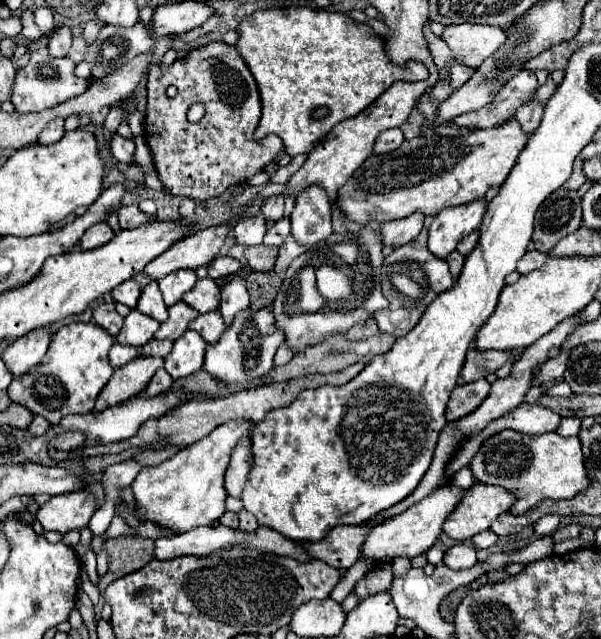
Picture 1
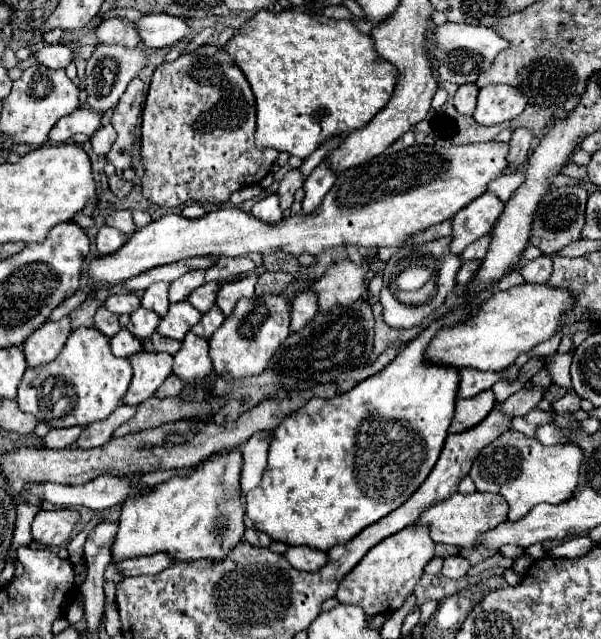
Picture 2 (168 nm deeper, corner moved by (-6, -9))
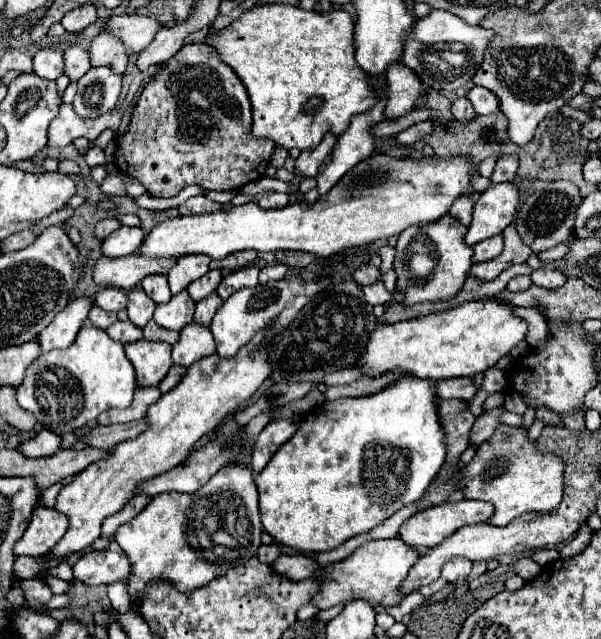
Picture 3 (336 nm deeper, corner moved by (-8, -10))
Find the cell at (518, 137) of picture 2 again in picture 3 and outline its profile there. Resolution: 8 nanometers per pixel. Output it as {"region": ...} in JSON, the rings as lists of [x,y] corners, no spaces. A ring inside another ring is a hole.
{"region":[[[502,157],[496,161],[496,167],[494,167],[494,173],[490,177],[492,185],[498,185],[502,181],[512,181],[514,175],[516,175],[516,169],[518,169],[518,159],[514,157]]]}

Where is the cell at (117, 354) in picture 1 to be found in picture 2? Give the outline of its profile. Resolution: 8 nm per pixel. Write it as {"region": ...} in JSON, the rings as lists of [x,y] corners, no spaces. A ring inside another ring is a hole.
{"region":[[[122,328],[120,334],[116,334],[110,340],[110,346],[112,346],[112,354],[118,358],[130,358],[132,354],[138,354],[142,350],[142,342],[134,338],[126,328]]]}

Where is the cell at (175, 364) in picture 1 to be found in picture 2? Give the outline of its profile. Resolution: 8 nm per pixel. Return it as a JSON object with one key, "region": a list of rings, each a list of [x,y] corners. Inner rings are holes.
{"region":[[[188,332],[182,340],[182,348],[174,356],[174,374],[184,382],[192,384],[212,374],[212,360],[208,356],[208,342]]]}

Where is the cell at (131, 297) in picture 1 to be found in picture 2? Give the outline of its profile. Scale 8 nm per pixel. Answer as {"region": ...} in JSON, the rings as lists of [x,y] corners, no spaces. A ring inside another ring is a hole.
{"region":[[[114,294],[110,296],[104,306],[114,312],[114,314],[132,314],[134,310],[138,310],[142,304],[140,304],[140,298],[136,298],[134,294]]]}

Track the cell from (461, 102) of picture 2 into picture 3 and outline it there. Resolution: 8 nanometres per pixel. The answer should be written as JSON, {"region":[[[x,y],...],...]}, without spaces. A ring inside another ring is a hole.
{"region":[[[458,97],[452,103],[452,115],[460,123],[470,123],[470,121],[476,119],[476,111],[470,107],[470,101],[466,97]]]}

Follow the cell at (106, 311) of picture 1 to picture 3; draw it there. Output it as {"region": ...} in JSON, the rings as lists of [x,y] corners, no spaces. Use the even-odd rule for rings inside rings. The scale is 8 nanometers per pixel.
{"region":[[[94,305],[94,307],[90,309],[90,313],[88,313],[88,319],[90,319],[90,323],[92,323],[94,327],[98,327],[98,329],[108,329],[112,323],[116,323],[116,313],[108,313],[108,311],[100,309],[98,305]]]}

